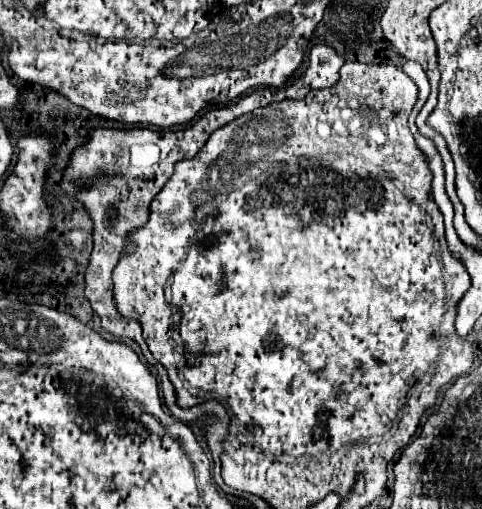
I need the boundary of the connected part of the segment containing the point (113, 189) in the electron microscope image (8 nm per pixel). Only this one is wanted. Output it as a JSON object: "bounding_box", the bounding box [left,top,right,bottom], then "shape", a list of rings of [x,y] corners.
{"bounding_box":[61,45,343,493],"shape":[[[315,45],[309,53],[309,65],[305,69],[305,73],[295,79],[291,85],[281,87],[281,89],[257,89],[253,91],[249,97],[241,97],[239,101],[219,107],[219,109],[209,109],[205,111],[197,121],[193,121],[191,125],[187,125],[185,129],[159,129],[158,132],[152,131],[149,128],[134,128],[134,129],[109,129],[103,127],[93,127],[85,139],[85,145],[73,149],[69,165],[63,173],[61,179],[61,189],[69,195],[75,197],[83,209],[89,213],[91,221],[93,221],[93,251],[91,251],[91,259],[85,271],[85,297],[89,299],[93,311],[101,317],[103,329],[111,335],[115,335],[117,339],[133,339],[141,345],[141,351],[145,355],[145,359],[157,369],[161,381],[163,381],[163,397],[167,401],[169,411],[185,421],[203,421],[201,417],[205,415],[213,415],[213,421],[203,421],[203,425],[207,427],[207,443],[209,449],[213,453],[213,461],[215,461],[215,481],[217,485],[225,491],[225,493],[233,493],[231,487],[227,487],[223,483],[221,477],[221,455],[223,455],[223,445],[229,433],[229,413],[227,409],[215,401],[209,399],[205,403],[193,405],[189,409],[183,409],[177,405],[177,393],[173,383],[167,377],[167,371],[161,363],[157,363],[145,343],[145,339],[141,337],[141,327],[139,323],[135,323],[135,319],[123,319],[123,315],[119,315],[115,301],[113,301],[113,283],[111,283],[111,273],[119,261],[121,251],[125,249],[125,237],[129,231],[141,227],[147,221],[149,215],[149,203],[155,199],[155,195],[163,189],[163,185],[169,181],[169,177],[173,175],[173,167],[177,161],[181,159],[193,159],[201,147],[207,143],[207,139],[211,137],[213,131],[217,131],[219,127],[227,125],[229,121],[255,111],[257,107],[265,107],[269,103],[275,101],[283,101],[283,99],[303,99],[309,91],[315,89],[325,89],[337,83],[339,79],[339,69],[343,65],[343,57],[337,55],[337,51],[329,45]]]}

